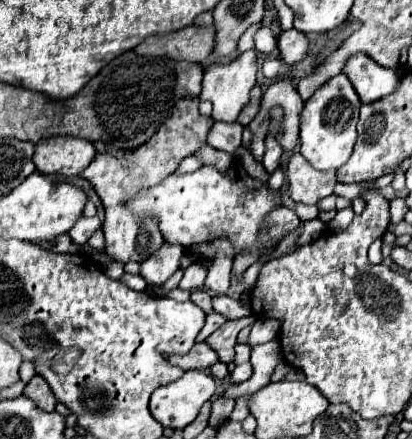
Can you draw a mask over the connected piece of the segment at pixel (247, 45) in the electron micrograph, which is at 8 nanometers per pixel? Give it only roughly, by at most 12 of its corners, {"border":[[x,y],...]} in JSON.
{"border":[[253,25],[239,39],[239,55],[253,49],[253,33],[259,25]]}

